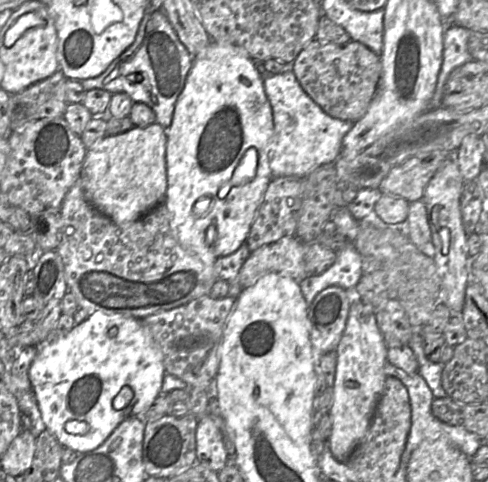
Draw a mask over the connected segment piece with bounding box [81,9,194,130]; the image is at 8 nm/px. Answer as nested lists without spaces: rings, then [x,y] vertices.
[[[160,9],[144,14],[131,45],[103,73],[81,80],[81,83],[85,90],[99,87],[110,93],[126,92],[134,102],[150,106],[155,113],[156,122],[167,130],[193,60],[194,57],[179,40],[165,13]]]

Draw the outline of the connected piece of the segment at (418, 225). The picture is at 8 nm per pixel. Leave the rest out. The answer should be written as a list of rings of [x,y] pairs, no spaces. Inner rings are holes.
[[[423,200],[410,203],[407,218],[407,236],[426,256],[434,258],[435,248],[428,220],[428,213]]]

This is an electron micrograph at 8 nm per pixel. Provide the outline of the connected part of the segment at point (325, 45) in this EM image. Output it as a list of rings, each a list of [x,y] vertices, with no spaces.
[[[314,38],[294,60],[293,72],[303,90],[328,115],[357,122],[365,115],[377,92],[381,76],[381,57],[354,40],[338,45]]]

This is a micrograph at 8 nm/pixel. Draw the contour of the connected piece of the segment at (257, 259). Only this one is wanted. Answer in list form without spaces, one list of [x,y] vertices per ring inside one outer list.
[[[294,235],[260,247],[244,262],[238,274],[238,282],[246,289],[270,272],[278,272],[295,280],[301,280],[307,276],[306,246],[306,243]]]

